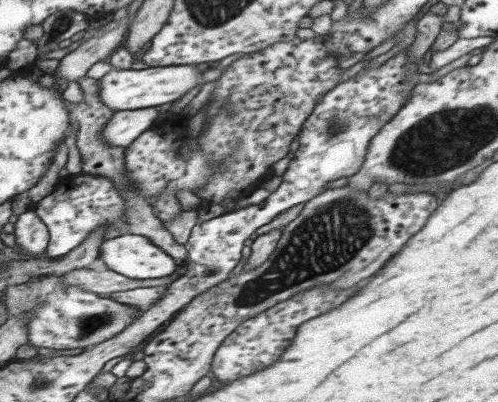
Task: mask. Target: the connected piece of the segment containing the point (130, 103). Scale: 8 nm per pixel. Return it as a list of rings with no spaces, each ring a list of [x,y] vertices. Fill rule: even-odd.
[[[182,65],[148,67],[137,66],[130,70],[110,69],[110,72],[100,78],[98,96],[102,104],[110,110],[138,110],[141,108],[161,106],[179,100],[186,92],[200,84],[204,70],[211,65]]]

